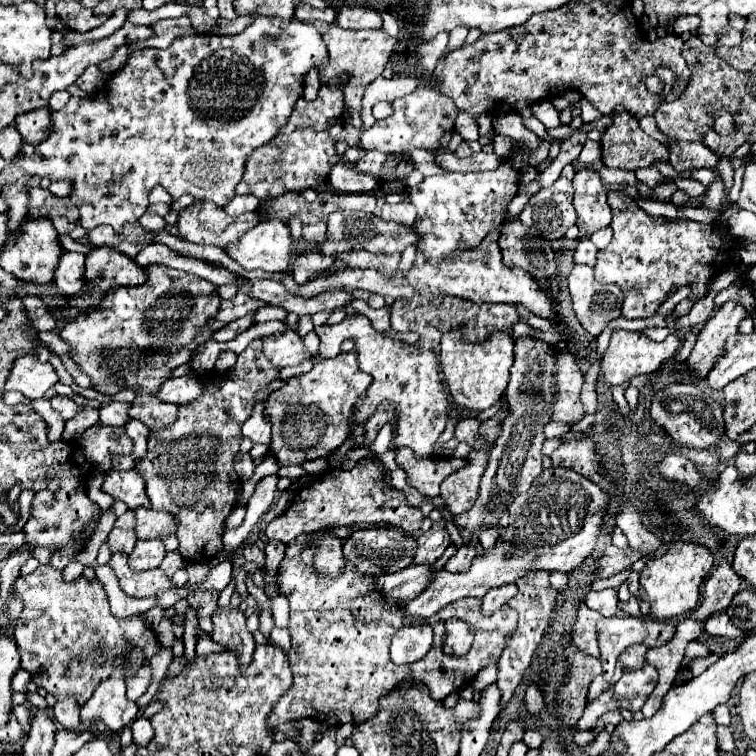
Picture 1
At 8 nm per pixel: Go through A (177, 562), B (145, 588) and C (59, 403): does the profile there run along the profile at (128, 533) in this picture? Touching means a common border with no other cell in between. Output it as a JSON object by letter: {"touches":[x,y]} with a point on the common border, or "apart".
{"A":"apart","B":{"touches":[121,551]},"C":"apart"}

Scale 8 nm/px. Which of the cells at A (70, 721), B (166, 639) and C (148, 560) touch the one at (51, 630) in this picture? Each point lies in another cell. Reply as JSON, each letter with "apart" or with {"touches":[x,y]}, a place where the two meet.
{"A":{"touches":[71,697]},"B":{"touches":[156,638]},"C":"apart"}

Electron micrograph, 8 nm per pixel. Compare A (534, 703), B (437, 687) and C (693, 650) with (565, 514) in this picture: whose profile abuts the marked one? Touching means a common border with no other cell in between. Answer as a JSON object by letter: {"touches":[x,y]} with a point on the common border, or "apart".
{"A":"apart","B":{"touches":[466,597]},"C":"apart"}

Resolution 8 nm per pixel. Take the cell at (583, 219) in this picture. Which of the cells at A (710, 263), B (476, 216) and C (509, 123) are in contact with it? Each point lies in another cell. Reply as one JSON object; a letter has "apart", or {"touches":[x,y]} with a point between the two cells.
{"A":{"touches":[609,208]},"B":"apart","C":"apart"}

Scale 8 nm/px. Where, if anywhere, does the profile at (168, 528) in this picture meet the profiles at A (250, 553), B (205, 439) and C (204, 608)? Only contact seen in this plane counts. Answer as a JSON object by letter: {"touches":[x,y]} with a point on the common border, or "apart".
{"A":"apart","B":{"touches":[171,514]},"C":"apart"}

